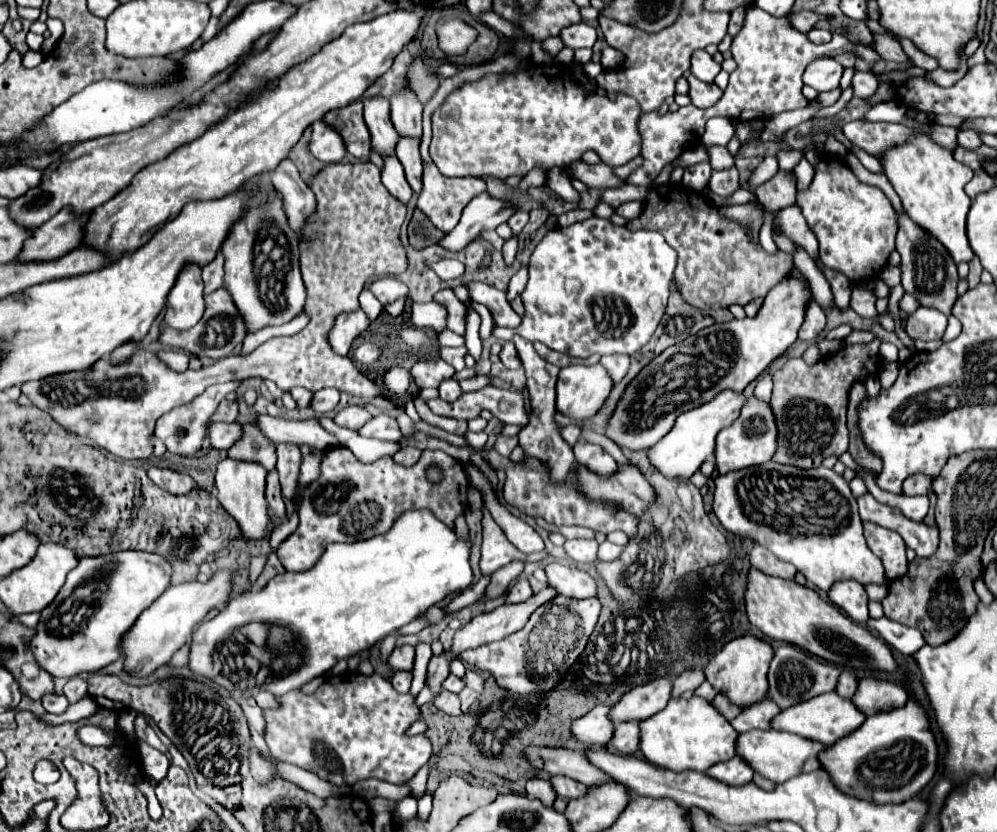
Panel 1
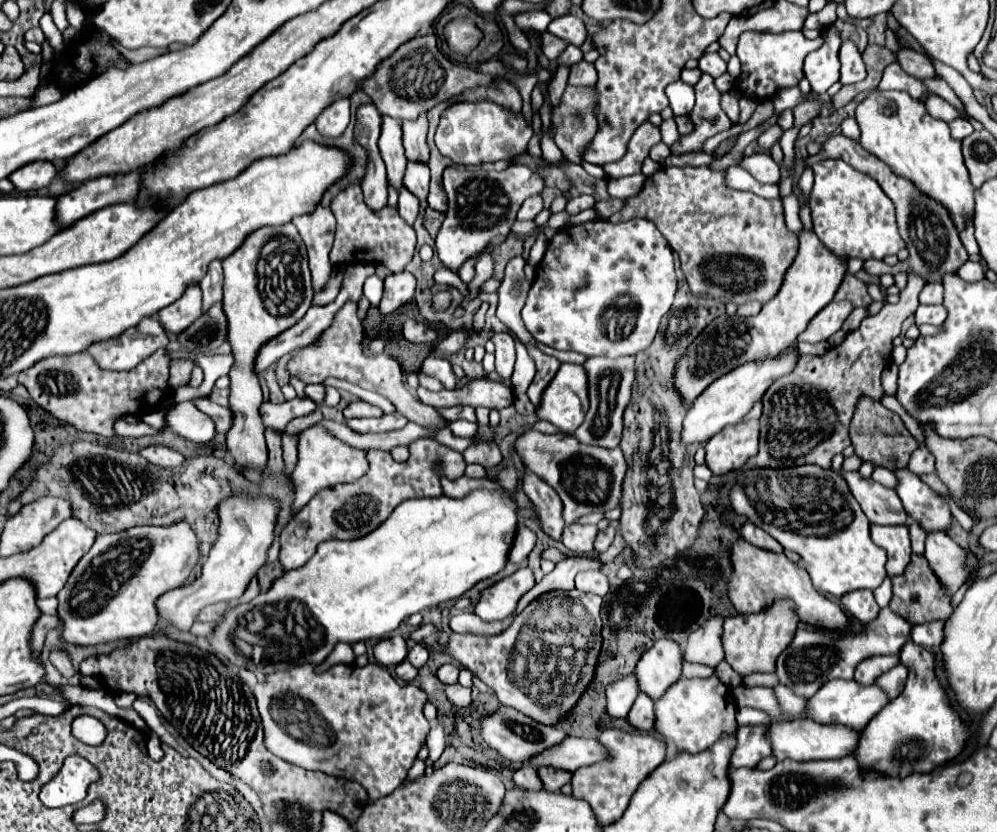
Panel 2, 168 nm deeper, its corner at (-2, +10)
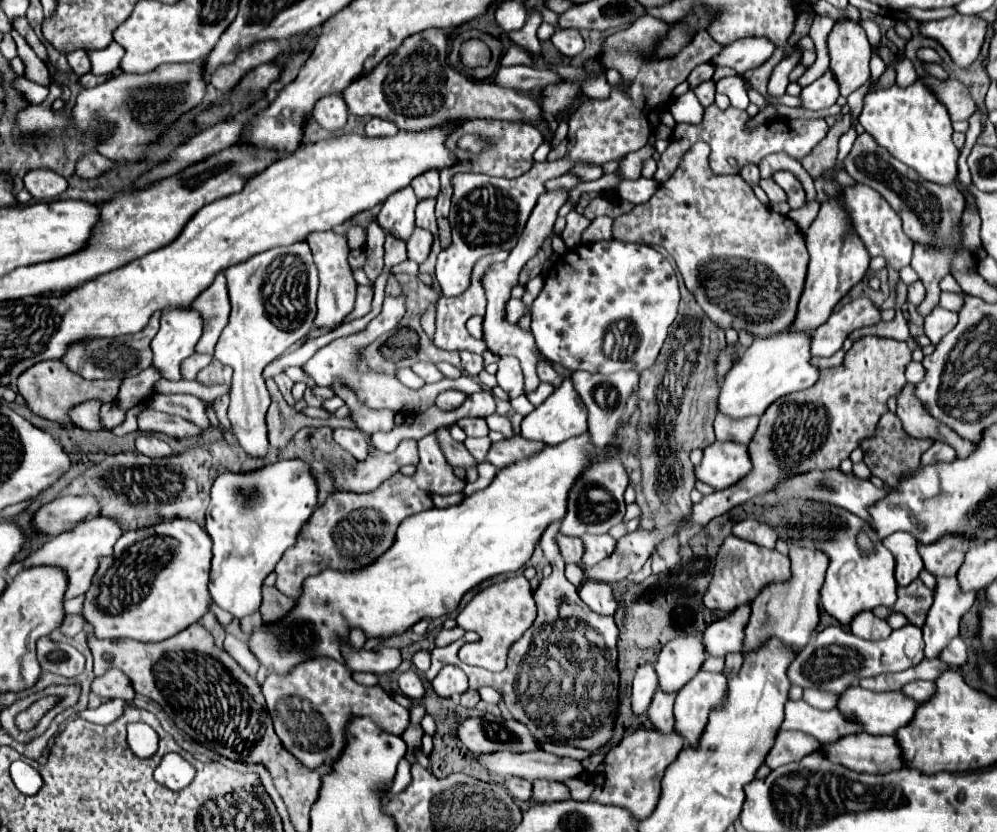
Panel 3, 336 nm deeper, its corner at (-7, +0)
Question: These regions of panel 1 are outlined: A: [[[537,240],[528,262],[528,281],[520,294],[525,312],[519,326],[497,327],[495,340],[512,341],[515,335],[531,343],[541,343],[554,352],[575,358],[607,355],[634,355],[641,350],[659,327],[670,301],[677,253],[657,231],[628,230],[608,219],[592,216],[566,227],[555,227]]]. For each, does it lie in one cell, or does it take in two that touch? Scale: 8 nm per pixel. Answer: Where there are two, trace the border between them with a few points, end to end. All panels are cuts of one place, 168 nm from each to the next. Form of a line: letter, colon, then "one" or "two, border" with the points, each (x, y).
A: one

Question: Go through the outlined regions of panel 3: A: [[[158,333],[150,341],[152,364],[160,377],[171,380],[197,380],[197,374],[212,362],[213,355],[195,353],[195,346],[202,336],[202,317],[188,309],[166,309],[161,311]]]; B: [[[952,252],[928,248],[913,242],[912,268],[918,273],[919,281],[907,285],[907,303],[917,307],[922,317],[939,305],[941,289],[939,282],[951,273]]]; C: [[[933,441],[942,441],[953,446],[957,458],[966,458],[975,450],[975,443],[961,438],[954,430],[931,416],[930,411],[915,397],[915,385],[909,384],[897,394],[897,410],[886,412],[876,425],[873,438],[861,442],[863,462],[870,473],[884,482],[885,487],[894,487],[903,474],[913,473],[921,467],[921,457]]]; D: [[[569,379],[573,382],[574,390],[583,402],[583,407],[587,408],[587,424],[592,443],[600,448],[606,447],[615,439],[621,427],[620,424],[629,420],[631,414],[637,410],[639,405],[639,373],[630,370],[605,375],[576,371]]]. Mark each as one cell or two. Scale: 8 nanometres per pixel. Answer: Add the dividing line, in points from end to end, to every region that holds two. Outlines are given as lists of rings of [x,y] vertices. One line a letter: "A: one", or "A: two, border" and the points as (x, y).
A: two, border (195, 353), (189, 355), (180, 364), (179, 373), (181, 378)
B: two, border (920, 280), (924, 287), (925, 295), (917, 307)
C: two, border (895, 412), (896, 417), (907, 433), (914, 437), (928, 437), (932, 441)
D: one

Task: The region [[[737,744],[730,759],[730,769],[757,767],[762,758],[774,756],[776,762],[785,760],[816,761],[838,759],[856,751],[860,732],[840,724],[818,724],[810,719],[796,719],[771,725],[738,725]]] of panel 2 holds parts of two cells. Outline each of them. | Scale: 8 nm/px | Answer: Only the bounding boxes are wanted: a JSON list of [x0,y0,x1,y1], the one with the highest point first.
[[767,719,860,762],[730,725,772,769]]

